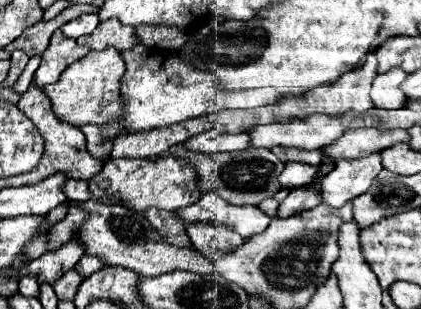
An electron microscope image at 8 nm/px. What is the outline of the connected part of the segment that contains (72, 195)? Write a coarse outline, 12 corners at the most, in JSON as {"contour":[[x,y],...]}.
{"contour":[[73,178],[63,184],[67,200],[89,200],[89,186]]}

